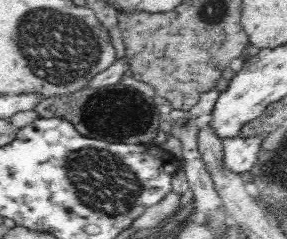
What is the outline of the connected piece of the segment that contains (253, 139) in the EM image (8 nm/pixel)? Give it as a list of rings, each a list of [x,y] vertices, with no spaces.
[[[251,134],[246,138],[241,137],[223,141],[225,166],[233,172],[239,172],[247,176],[259,159],[263,143],[263,134]]]

